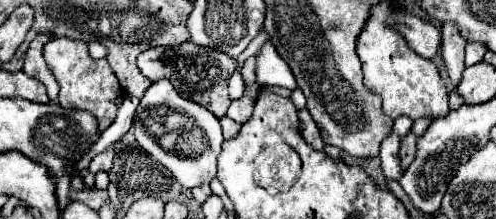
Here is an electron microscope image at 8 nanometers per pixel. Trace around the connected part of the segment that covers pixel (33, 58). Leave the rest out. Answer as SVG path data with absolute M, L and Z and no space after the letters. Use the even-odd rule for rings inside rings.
M42 34L42 36L36 36L32 42L30 42L30 48L26 52L26 60L24 60L24 72L36 80L40 80L46 88L48 88L48 96L52 102L56 102L58 98L58 82L54 80L54 74L50 72L50 68L46 66L44 62L44 56L42 56L42 48L44 44L50 40L50 36Z

